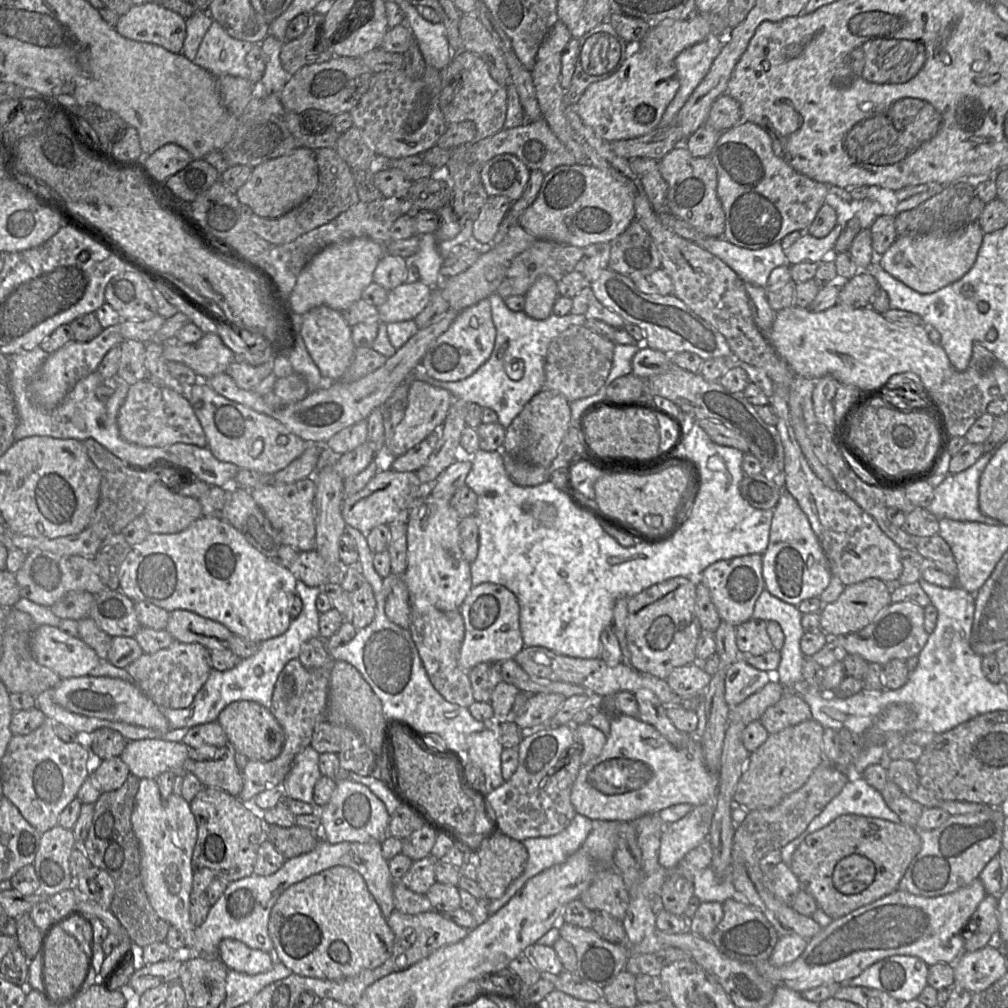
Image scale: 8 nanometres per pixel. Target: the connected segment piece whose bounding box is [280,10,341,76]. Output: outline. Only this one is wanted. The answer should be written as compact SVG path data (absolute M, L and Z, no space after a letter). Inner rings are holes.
M323 10L314 11L310 13L309 26L305 30L303 35L294 40L286 41L283 43L280 51L280 61L283 69L287 72L288 76L293 75L306 65L326 62L333 57L341 57L334 55L332 46L329 45L328 40L324 38L323 23Z

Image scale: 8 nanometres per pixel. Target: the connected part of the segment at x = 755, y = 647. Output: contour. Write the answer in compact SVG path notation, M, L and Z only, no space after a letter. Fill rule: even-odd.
M750 618L736 625L736 646L743 655L762 655L773 649L767 633L767 621Z

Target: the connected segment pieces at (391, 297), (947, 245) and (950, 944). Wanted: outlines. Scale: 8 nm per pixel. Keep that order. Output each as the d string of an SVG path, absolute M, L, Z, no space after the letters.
M416 281L389 290L385 303L377 307L378 321L389 324L415 319L429 303L433 288Z
M978 222L951 232L897 236L888 250L880 255L881 267L911 289L929 294L961 279L974 265L984 232Z
M980 878L948 894L936 897L923 897L904 891L895 891L853 912L834 919L820 933L808 940L803 953L793 962L774 966L769 961L754 964L758 973L776 987L785 986L796 992L832 983L848 981L859 976L874 963L895 955L915 956L928 966L937 963L953 964L964 951L963 929L972 917L980 902L988 894Z

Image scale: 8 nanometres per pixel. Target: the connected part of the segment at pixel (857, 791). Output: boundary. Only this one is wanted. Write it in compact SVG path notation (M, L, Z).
M868 767L861 769L859 776L851 777L840 793L835 796L794 840L780 849L782 862L790 865L793 852L798 845L811 833L828 825L834 819L845 814L857 814L868 817L880 818L894 823L901 822L885 803L882 795L870 786L860 776Z

